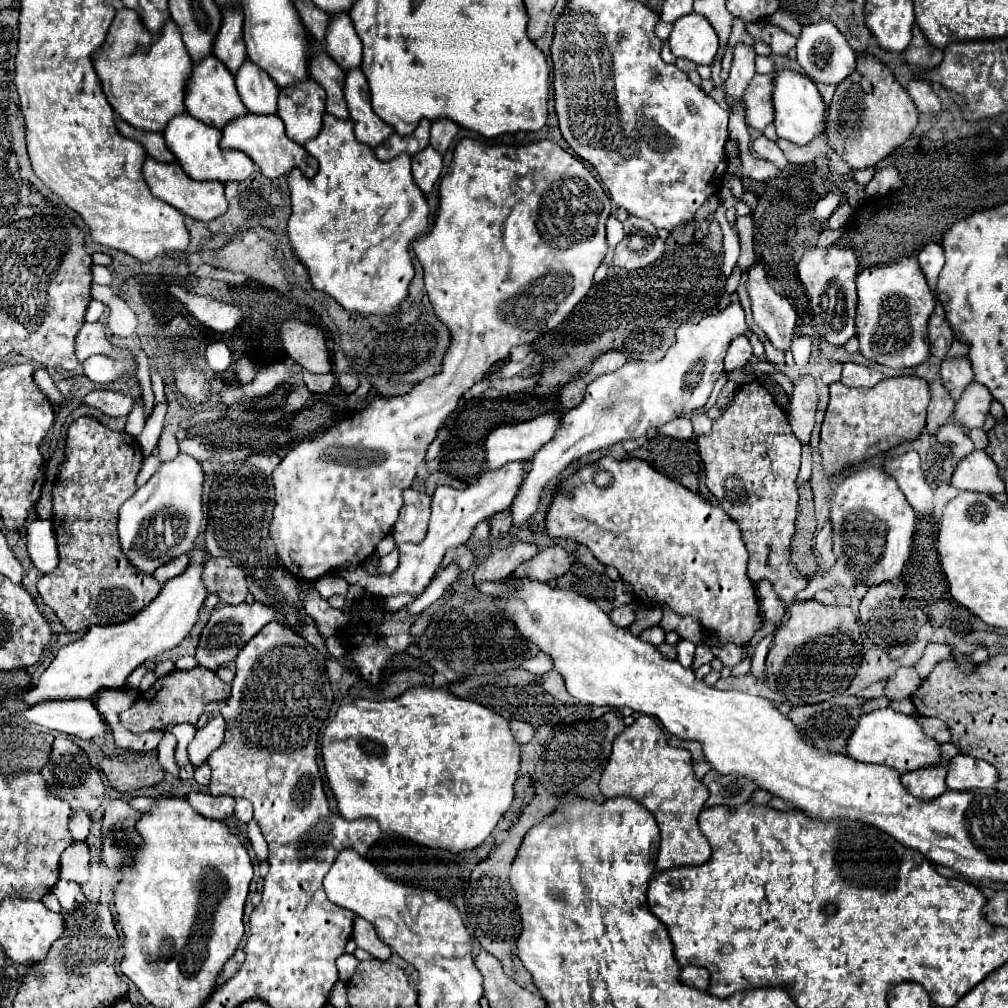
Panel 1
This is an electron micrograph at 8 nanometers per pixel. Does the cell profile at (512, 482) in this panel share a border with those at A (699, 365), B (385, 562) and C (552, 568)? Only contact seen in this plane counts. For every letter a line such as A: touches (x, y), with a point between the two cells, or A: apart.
A: touches (516, 492)
B: touches (395, 569)
C: apart

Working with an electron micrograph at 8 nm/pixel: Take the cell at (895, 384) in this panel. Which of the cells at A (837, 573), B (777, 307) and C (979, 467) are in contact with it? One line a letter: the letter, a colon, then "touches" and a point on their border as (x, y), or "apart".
A: touches (849, 471)
B: apart
C: apart

